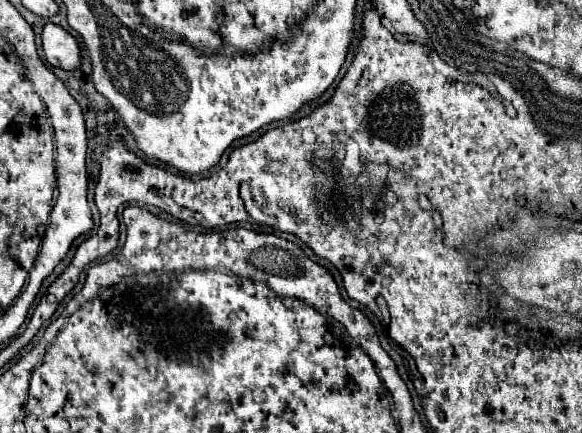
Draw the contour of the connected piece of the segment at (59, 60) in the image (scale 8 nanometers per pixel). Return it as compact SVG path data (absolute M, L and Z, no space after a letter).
M48 22L42 30L42 48L48 64L62 70L76 70L80 66L80 48L76 38L62 26Z

